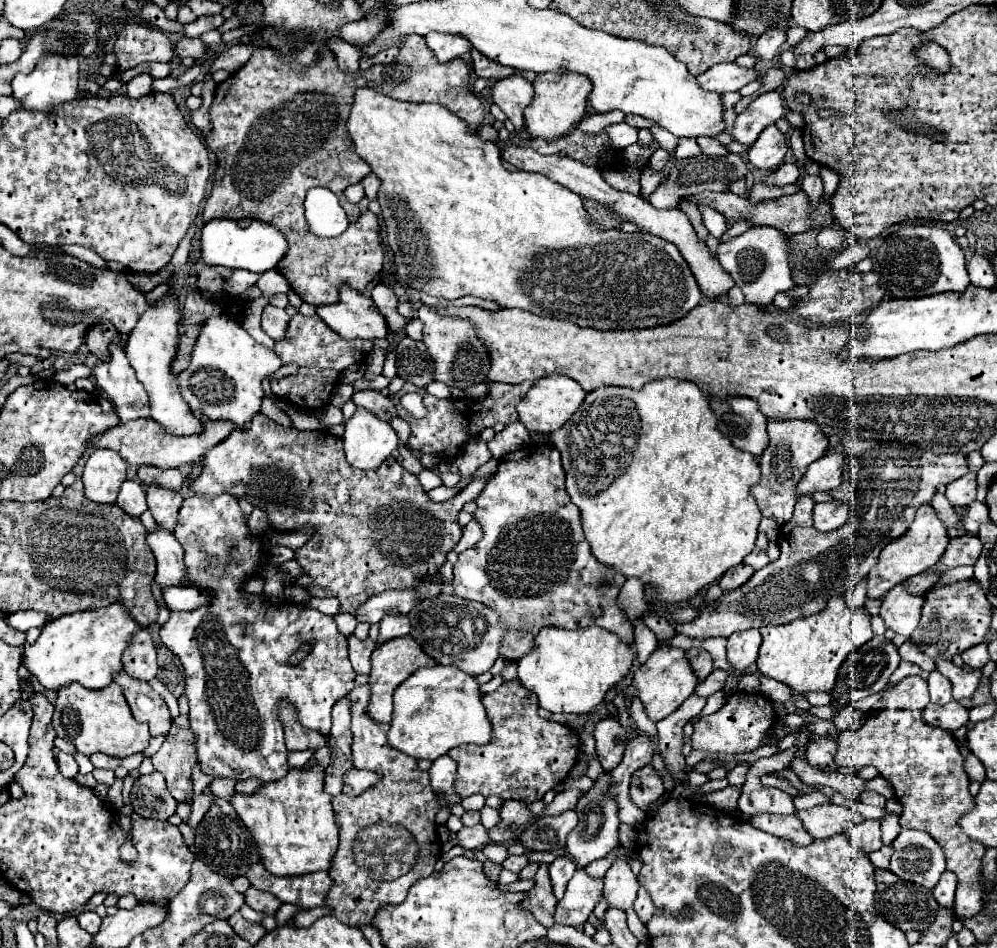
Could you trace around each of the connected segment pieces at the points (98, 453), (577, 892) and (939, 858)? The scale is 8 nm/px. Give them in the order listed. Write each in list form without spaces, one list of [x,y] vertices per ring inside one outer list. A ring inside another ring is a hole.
[[[95,449],[83,471],[85,483],[85,497],[95,503],[109,503],[113,505],[119,493],[121,483],[125,481],[127,465],[121,461],[119,453],[111,449]]]
[[[579,869],[567,885],[565,897],[555,907],[555,923],[559,925],[583,925],[591,915],[593,907],[601,899],[603,879],[589,877]]]
[[[905,829],[899,833],[899,837],[893,841],[893,857],[891,857],[891,865],[889,869],[899,875],[905,881],[923,885],[927,889],[933,889],[941,877],[941,873],[945,871],[945,857],[941,847],[937,845],[937,841],[927,835],[925,831],[915,831],[915,829]]]

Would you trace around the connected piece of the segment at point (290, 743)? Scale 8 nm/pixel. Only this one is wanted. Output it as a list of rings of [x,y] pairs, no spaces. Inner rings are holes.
[[[281,701],[279,705],[279,719],[283,721],[283,727],[285,727],[285,743],[289,751],[303,751],[309,747],[319,749],[327,743],[325,735],[311,731],[297,721],[295,709],[287,701]]]

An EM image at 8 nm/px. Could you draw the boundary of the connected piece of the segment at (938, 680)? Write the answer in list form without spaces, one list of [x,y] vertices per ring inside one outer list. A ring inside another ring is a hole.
[[[931,671],[929,677],[927,677],[927,683],[929,683],[929,695],[931,695],[931,703],[937,703],[937,705],[945,705],[949,703],[953,697],[951,697],[951,685],[949,685],[949,679],[945,675],[941,675],[939,671]]]

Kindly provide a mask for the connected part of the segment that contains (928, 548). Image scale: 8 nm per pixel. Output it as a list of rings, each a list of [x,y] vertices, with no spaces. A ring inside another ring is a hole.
[[[921,505],[915,513],[915,519],[911,523],[911,527],[907,529],[905,535],[901,535],[899,539],[887,543],[877,559],[877,565],[869,571],[869,589],[867,589],[867,597],[871,599],[881,599],[891,587],[895,587],[897,583],[937,565],[937,561],[941,561],[947,545],[949,545],[951,537],[947,533],[947,527],[943,525],[939,513],[931,507],[931,505]]]

